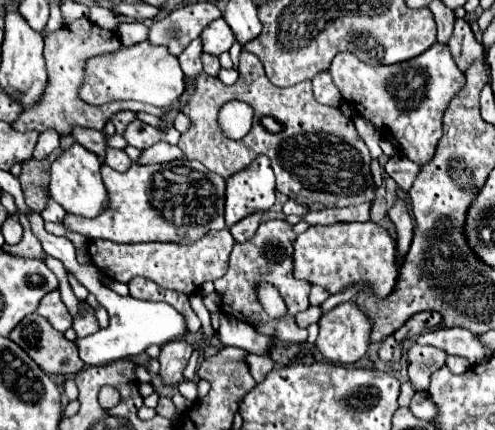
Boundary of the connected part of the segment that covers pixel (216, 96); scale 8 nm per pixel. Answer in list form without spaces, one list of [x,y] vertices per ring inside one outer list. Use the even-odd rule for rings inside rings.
[[[243,49],[239,59],[239,79],[235,85],[227,87],[207,73],[197,75],[195,91],[181,109],[191,119],[191,127],[179,139],[179,149],[185,157],[197,159],[213,173],[229,179],[247,169],[257,155],[265,155],[271,159],[277,191],[299,205],[307,205],[311,211],[371,203],[375,199],[375,183],[369,167],[371,155],[351,117],[345,117],[339,107],[321,105],[313,97],[311,81],[281,89],[267,79],[261,61],[253,53]],[[233,99],[245,101],[255,111],[251,131],[239,141],[225,137],[217,123],[219,109]]]

